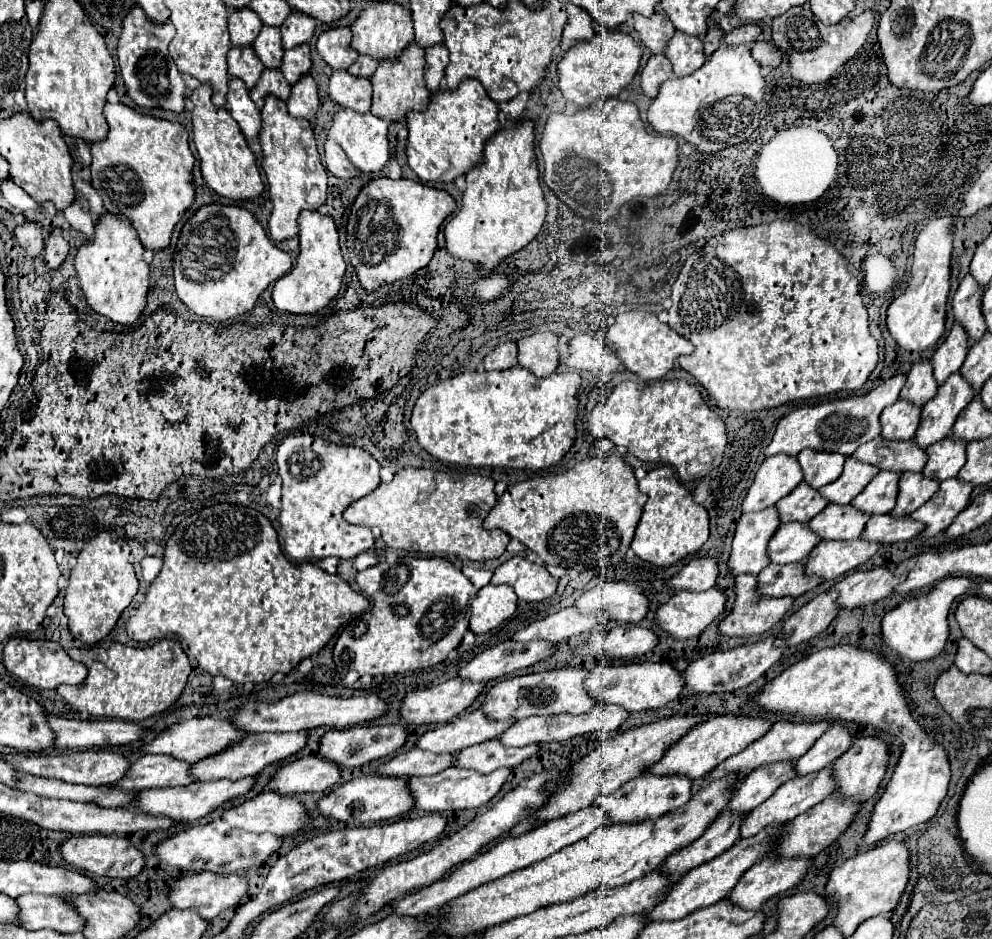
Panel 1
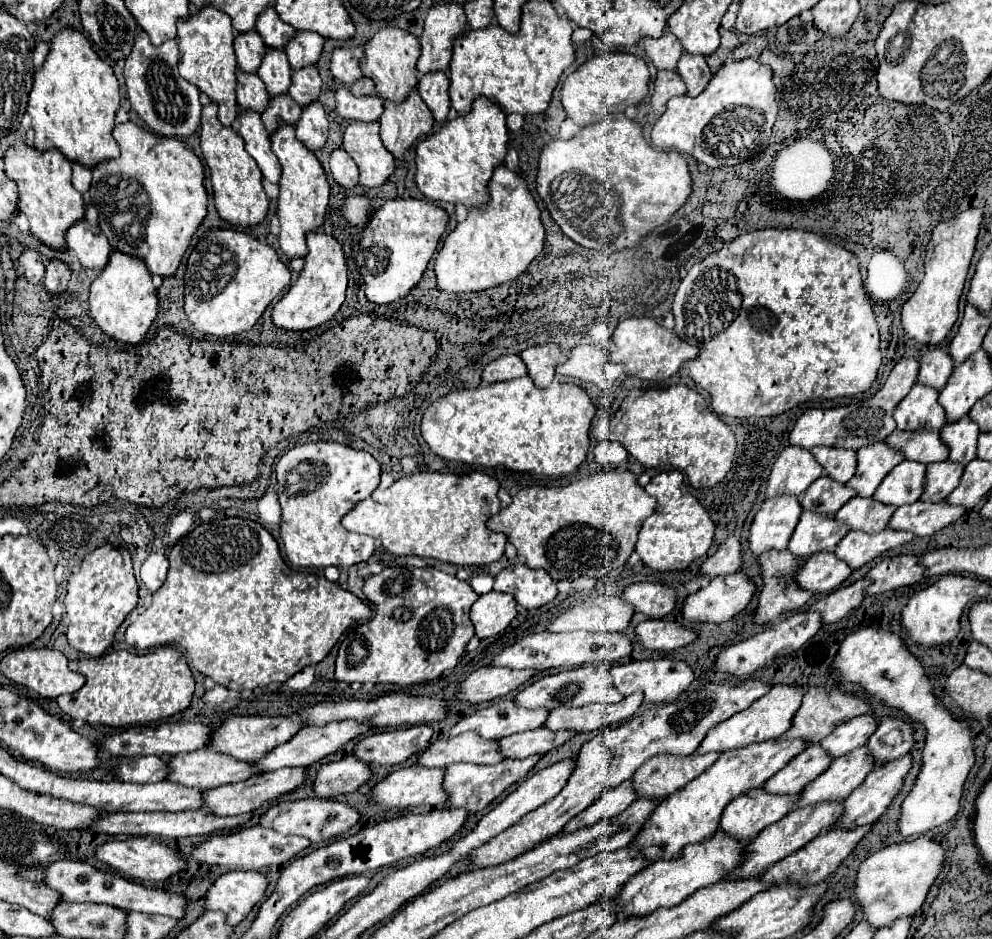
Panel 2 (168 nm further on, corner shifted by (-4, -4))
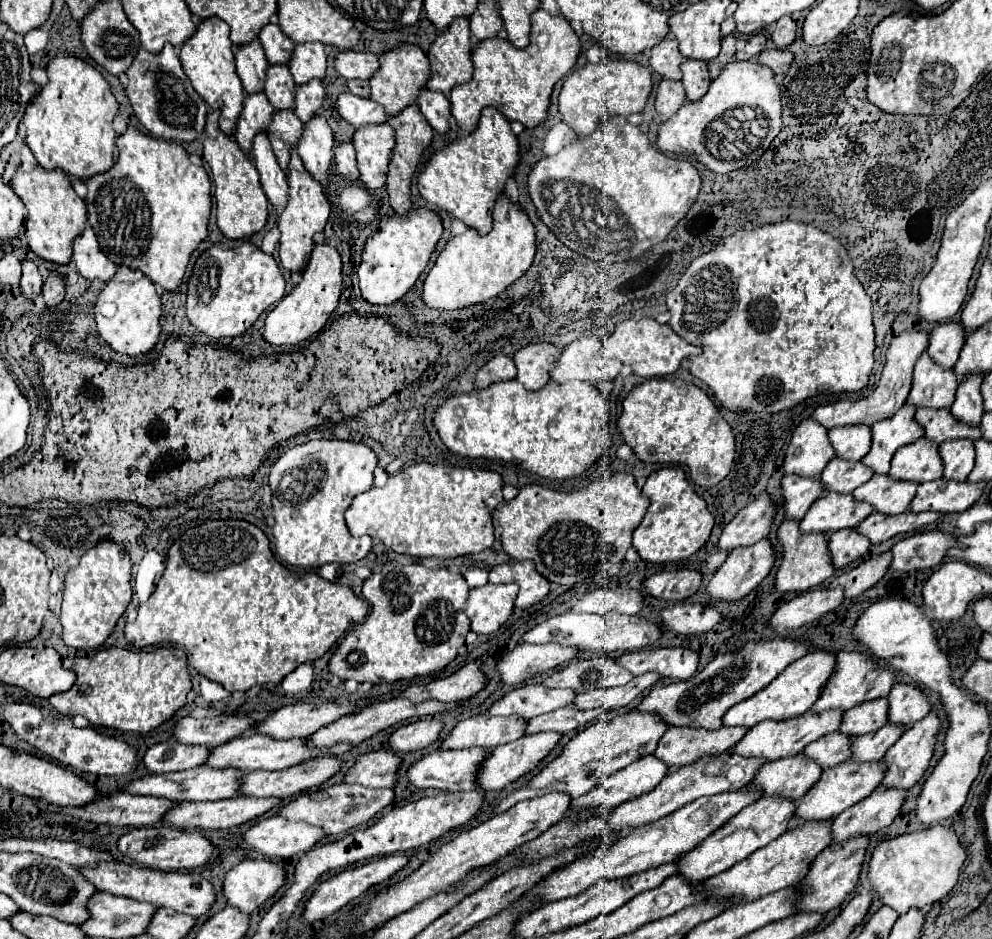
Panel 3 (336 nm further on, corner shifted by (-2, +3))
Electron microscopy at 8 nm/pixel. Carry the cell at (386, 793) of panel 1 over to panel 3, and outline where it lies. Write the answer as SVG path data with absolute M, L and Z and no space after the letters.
M466 748L466 750L434 750L430 754L424 754L420 760L416 760L408 768L408 782L416 786L418 790L442 790L442 792L462 792L462 790L476 790L474 782L474 768L478 762L486 758L486 748Z

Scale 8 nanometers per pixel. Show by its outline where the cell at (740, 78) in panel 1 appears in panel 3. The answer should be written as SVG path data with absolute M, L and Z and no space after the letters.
M750 60L730 62L730 66L710 82L708 92L700 100L683 104L674 116L660 124L656 144L662 152L692 156L708 170L726 174L752 164L768 150L782 126L780 112L778 84L768 66Z

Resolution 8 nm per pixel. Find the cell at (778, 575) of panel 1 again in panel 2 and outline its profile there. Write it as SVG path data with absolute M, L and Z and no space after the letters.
M822 551L806 559L804 567L798 571L796 581L800 583L800 587L812 593L828 593L842 581L846 581L850 573L852 569L848 563L840 561L832 551Z

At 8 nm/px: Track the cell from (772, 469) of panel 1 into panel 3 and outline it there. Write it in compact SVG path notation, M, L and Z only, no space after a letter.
M804 420L792 434L784 456L784 474L820 476L834 450L828 442L828 432L814 420Z

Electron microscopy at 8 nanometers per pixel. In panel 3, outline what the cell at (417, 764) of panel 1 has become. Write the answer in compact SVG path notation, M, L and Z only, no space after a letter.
M474 716L458 722L448 736L440 742L442 750L458 748L494 748L500 744L514 742L524 736L524 720L518 718L500 718L500 716Z

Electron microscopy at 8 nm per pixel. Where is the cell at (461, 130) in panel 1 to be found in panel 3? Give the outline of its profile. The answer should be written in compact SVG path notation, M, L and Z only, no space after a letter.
M488 106L476 124L476 130L464 138L432 152L428 164L418 176L418 192L430 204L444 208L450 216L460 218L466 226L476 228L480 234L492 228L492 210L496 198L504 190L504 182L514 174L518 164L518 140L510 130L510 122L496 108Z

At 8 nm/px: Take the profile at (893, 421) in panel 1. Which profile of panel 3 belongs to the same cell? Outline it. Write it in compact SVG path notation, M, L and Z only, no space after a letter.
M924 352L914 366L912 390L906 398L906 404L912 404L914 408L950 408L956 388L958 378L954 376L954 372L940 368Z

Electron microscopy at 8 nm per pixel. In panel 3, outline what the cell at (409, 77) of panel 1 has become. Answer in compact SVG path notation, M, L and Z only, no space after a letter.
M418 104L416 106L408 106L406 110L402 110L402 114L394 114L394 118L388 118L388 124L394 128L396 146L392 150L392 160L390 160L386 190L388 190L390 204L392 204L394 212L400 214L400 216L404 216L412 208L412 202L410 202L410 182L412 182L412 176L416 172L416 166L420 162L420 156L422 156L424 148L432 140L432 128L426 122L424 114L418 110Z

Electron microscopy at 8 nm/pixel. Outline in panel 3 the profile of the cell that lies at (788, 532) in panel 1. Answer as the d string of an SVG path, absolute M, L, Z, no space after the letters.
M824 494L806 512L800 522L800 532L832 534L844 528L854 528L872 512L866 502L854 502L852 494Z

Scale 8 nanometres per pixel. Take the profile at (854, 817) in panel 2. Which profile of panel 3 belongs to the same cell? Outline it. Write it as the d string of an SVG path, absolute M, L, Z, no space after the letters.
M930 712L926 718L922 718L912 728L908 728L902 734L902 738L898 738L886 750L886 754L882 758L882 764L886 766L886 774L884 774L884 780L880 784L880 790L882 788L884 790L890 790L890 788L902 788L902 790L906 790L906 788L914 786L922 778L922 774L928 768L928 762L932 758L932 752L934 752L934 740L936 740L938 728L940 728L940 720L936 718L934 712Z

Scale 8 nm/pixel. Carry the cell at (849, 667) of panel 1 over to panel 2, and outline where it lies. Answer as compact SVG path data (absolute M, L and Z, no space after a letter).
M862 627L850 633L830 665L830 675L836 675L836 683L840 685L846 685L848 681L860 685L866 693L882 699L884 705L902 709L912 721L922 721L926 727L924 765L910 795L902 803L902 815L898 821L900 833L904 837L920 835L950 821L960 809L964 783L976 761L970 721L952 717L952 713L936 699L934 685L922 663L908 651L896 633L884 629Z

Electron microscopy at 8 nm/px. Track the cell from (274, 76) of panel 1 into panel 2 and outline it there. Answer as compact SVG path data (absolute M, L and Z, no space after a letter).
M280 95L280 97L272 97L268 103L268 109L262 113L262 121L266 125L266 131L272 135L272 131L278 129L278 125L284 121L286 125L294 125L296 119L300 117L302 107L292 103L292 97Z

